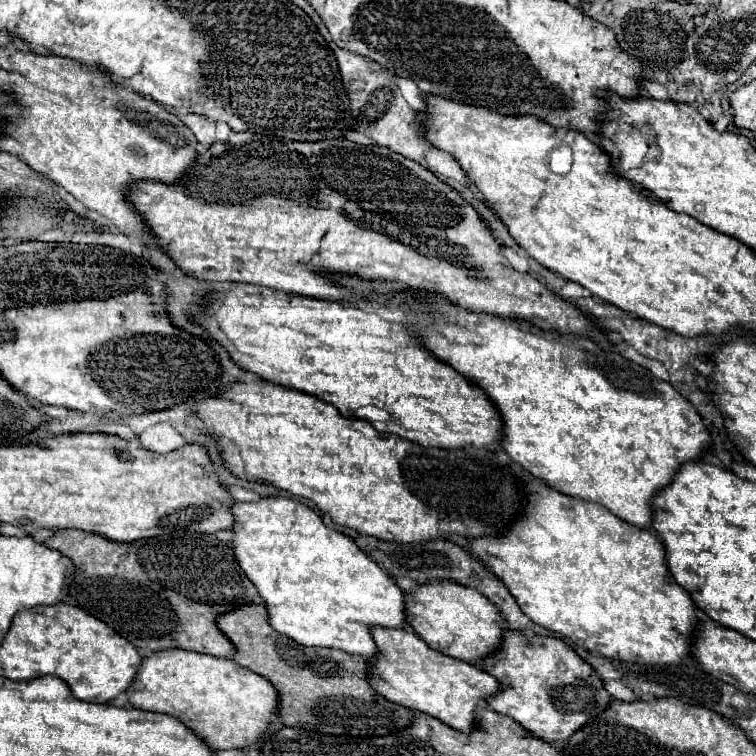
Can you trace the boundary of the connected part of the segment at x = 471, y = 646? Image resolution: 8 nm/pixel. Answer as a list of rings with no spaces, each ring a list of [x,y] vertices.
[[[430,580],[420,584],[414,592],[404,592],[404,614],[418,638],[452,658],[466,662],[480,660],[492,654],[502,642],[504,630],[498,626],[502,618],[500,612],[496,612],[476,588],[464,588],[452,580]]]

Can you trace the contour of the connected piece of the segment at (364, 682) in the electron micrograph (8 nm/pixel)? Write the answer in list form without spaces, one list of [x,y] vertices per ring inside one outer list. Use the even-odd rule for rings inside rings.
[[[244,604],[238,606],[224,616],[216,618],[220,632],[234,644],[236,654],[234,662],[264,676],[278,692],[278,708],[276,718],[284,726],[306,728],[316,732],[330,734],[346,734],[346,736],[372,736],[376,732],[396,732],[396,728],[406,728],[410,724],[412,712],[404,706],[388,702],[380,694],[376,694],[368,686],[368,662],[360,656],[352,656],[348,652],[340,652],[334,648],[306,648],[302,644],[292,642],[288,636],[276,632],[266,620],[266,608],[262,604]]]

